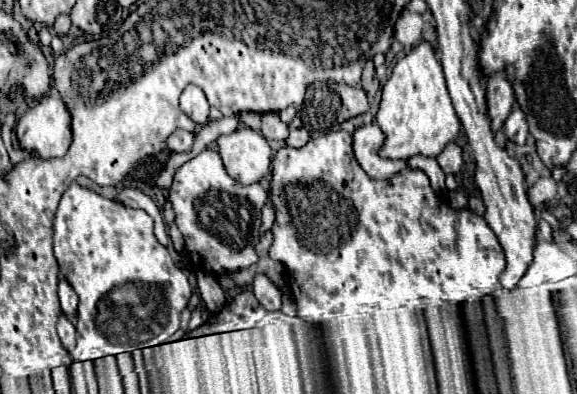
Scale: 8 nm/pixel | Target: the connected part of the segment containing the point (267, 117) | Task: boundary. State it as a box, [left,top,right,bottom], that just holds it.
[261,114,289,142]

